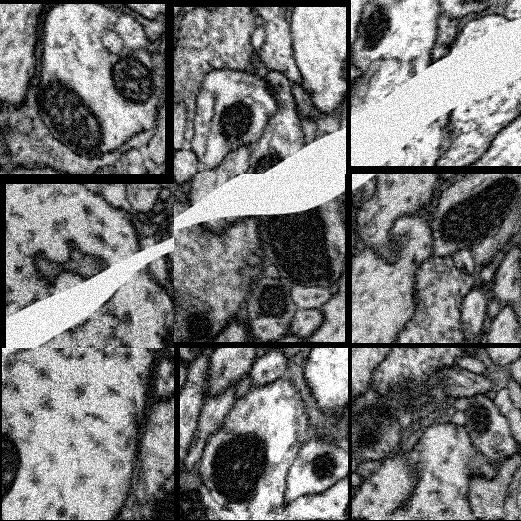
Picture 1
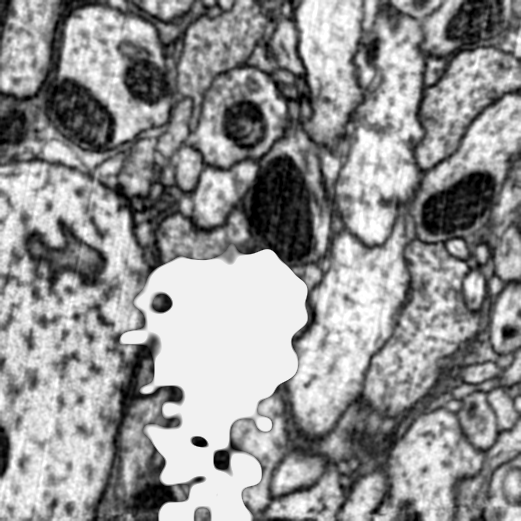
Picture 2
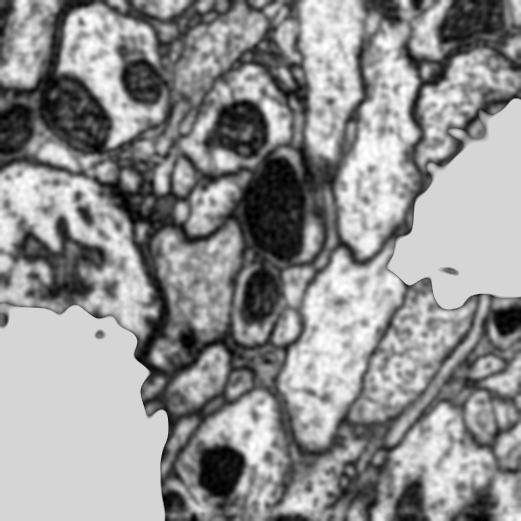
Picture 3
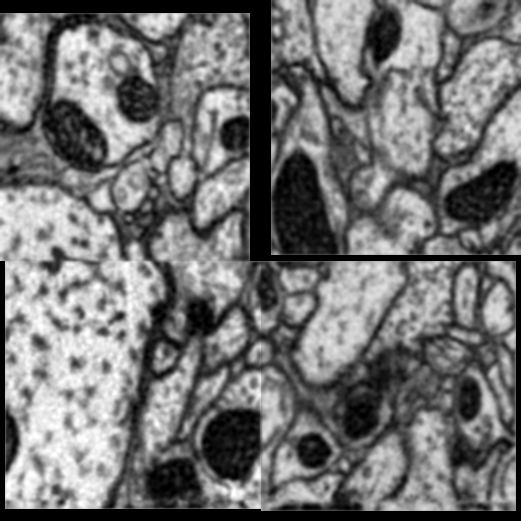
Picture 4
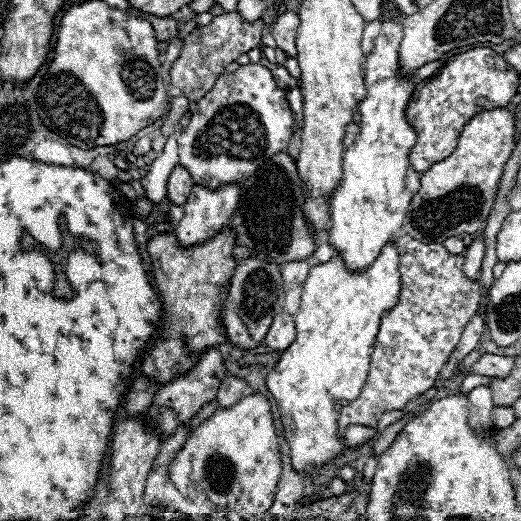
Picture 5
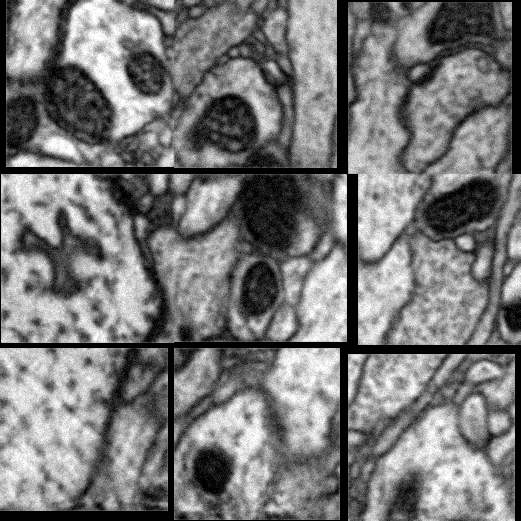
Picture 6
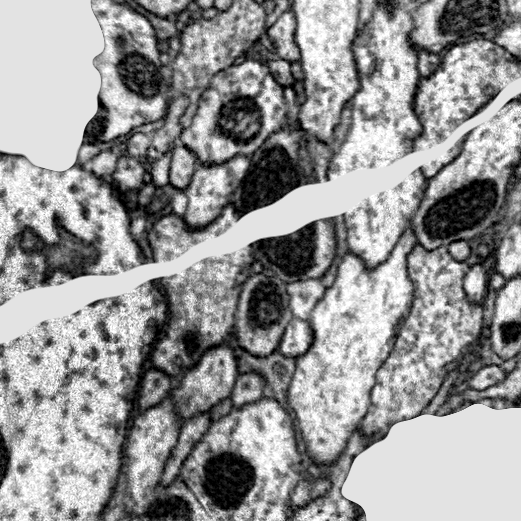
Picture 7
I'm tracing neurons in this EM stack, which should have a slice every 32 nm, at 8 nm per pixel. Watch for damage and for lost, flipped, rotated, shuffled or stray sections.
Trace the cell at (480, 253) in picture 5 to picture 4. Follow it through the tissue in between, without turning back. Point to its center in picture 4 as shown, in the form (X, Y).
(467, 283)

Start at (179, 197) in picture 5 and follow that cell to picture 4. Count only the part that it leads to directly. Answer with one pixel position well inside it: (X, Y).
(184, 171)

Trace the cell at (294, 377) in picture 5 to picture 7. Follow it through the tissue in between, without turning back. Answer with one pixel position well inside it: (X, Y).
(358, 323)

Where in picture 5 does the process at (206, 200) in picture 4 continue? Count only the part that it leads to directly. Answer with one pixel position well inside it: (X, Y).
(206, 212)

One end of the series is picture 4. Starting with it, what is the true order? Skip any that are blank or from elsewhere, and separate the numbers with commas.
4, 1, 2, 7, 3, 6, 5

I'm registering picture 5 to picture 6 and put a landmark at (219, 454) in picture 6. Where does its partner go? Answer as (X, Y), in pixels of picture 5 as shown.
(227, 456)

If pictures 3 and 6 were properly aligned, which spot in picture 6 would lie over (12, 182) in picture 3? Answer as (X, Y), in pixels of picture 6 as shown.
(12, 178)

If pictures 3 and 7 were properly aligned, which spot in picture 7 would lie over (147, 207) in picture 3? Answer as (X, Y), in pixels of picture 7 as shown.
(143, 200)

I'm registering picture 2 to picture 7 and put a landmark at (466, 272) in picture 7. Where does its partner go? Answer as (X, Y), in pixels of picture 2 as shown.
(464, 271)

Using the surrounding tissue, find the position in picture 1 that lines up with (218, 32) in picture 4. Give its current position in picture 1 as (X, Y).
(222, 17)

